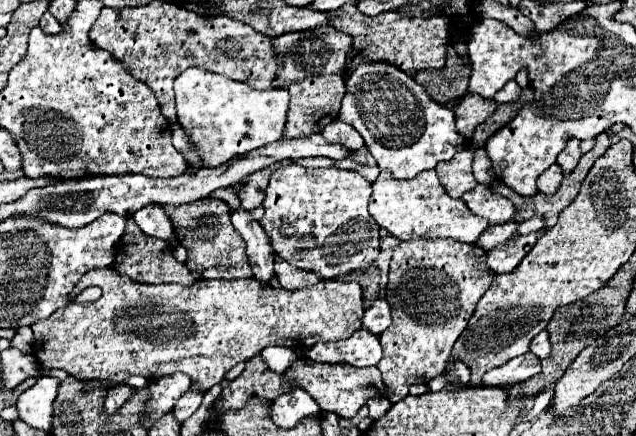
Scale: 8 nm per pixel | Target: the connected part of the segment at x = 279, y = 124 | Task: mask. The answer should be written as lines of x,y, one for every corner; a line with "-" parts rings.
187,69
175,79
175,99
177,121
199,147
205,167
217,167
231,157
283,139
289,107
287,89
257,91
247,83
231,81
211,71

